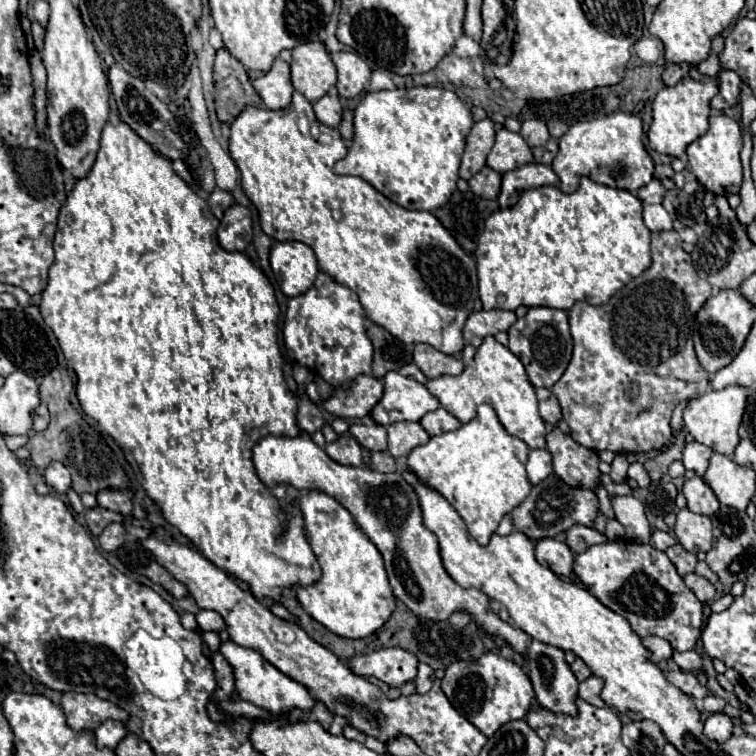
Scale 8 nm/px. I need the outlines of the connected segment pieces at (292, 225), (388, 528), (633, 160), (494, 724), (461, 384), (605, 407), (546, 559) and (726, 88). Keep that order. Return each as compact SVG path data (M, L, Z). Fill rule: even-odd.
M298 91L294 93L292 97L292 103L286 107L286 109L278 109L278 111L272 111L272 109L260 109L260 107L244 107L240 111L240 115L236 115L236 119L232 121L230 125L230 141L228 141L228 151L230 151L230 157L234 159L236 167L240 169L240 185L242 185L242 191L246 193L246 197L252 201L252 205L256 207L258 211L258 219L260 219L260 227L262 231L268 235L268 237L274 237L278 241L302 241L306 245L312 247L312 251L316 253L318 261L320 261L319 269L326 275L330 275L332 279L336 279L336 283L340 285L346 285L350 287L352 291L356 291L358 299L360 299L360 305L364 307L368 319L372 319L376 325L384 327L386 331L390 331L392 335L396 335L396 339L404 341L404 343L428 343L432 347L436 347L438 351L446 353L446 355L458 355L464 347L464 337L462 337L462 329L464 329L464 323L468 319L468 315L472 313L472 307L474 307L474 301L478 297L478 279L476 279L476 263L474 259L456 243L456 239L452 239L452 235L442 227L442 223L430 213L430 211L410 211L410 209L404 209L396 203L392 203L390 199L386 199L380 191L376 191L370 183L366 183L364 179L360 177L352 177L352 175L336 175L332 171L334 163L344 159L344 155L348 153L344 143L342 143L342 137L338 133L338 129L330 129L326 125L322 125L314 111L312 111L312 105L310 101L300 95ZM304 115L310 123L310 135L302 135L298 131L298 117Z
M302 433L300 437L294 439L290 437L260 439L254 447L254 465L258 477L268 487L278 483L290 483L296 489L316 489L334 497L344 509L348 509L356 525L382 553L394 597L400 599L416 617L424 617L430 621L444 621L454 611L466 611L480 629L484 629L490 635L500 635L504 641L510 643L510 647L516 653L526 657L530 635L504 623L490 609L490 599L482 591L462 589L444 571L438 553L438 537L424 527L418 497L412 485L408 485L398 471L384 475L384 473L374 473L368 467L344 467L332 461L324 453L324 449L320 449L310 439L308 433Z
M622 111L572 125L568 133L558 139L558 155L550 167L558 175L560 191L564 193L574 193L582 175L588 175L596 183L626 189L630 193L636 193L654 177L654 161L642 143L642 121ZM600 163L604 163L608 171L600 173Z
M486 653L472 663L452 663L444 673L442 691L446 693L452 707L486 737L492 737L504 723L512 719L522 719L528 713L534 699L532 683L522 671L522 667L494 653Z
M494 337L482 341L482 345L476 349L472 363L468 363L460 375L440 375L428 379L426 387L440 401L440 405L458 421L468 423L476 417L476 405L488 403L494 407L500 423L510 435L522 439L530 449L546 447L544 421L538 413L536 393L526 377L526 369L522 361L508 347L500 345Z
M658 231L652 233L652 265L638 275L636 279L630 279L624 287L622 287L622 295L620 291L616 291L616 295L612 295L612 299L604 305L590 305L590 303L574 303L574 307L568 311L568 321L570 321L570 335L574 341L574 351L572 351L572 359L564 371L564 375L556 381L556 385L552 387L552 393L558 397L560 405L562 405L562 413L564 413L564 421L570 427L570 435L574 441L578 441L580 445L592 449L592 451L614 451L614 453L648 453L652 449L658 449L662 445L666 445L672 437L670 431L670 417L674 407L684 401L684 399L696 399L700 395L704 395L710 389L710 375L700 367L696 353L694 353L694 343L692 343L692 333L690 333L690 323L694 327L694 315L698 313L698 309L704 305L704 301L712 295L712 287L708 281L702 281L696 275L696 269L692 265L690 255L682 249L682 239L676 231Z
M538 539L534 545L538 563L550 567L558 577L570 577L574 565L574 553L564 541L552 539Z
M720 71L718 73L718 93L712 97L710 107L712 109L726 109L734 107L740 97L740 77L734 71Z

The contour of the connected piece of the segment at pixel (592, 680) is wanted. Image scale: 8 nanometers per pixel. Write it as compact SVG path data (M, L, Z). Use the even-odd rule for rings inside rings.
M590 675L586 681L582 681L582 683L580 683L578 695L580 695L584 701L588 701L590 705L594 705L594 707L606 707L606 703L600 699L602 685L604 685L604 681L602 681L600 677Z

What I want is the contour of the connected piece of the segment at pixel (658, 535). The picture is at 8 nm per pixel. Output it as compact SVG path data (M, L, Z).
M654 529L652 539L650 539L650 545L652 545L652 547L656 547L658 551L666 551L668 547L672 547L672 545L674 545L674 537L672 537L670 533L666 533L666 531Z

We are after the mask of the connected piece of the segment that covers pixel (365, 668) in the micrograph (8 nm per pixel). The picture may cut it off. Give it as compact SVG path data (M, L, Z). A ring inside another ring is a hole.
M386 647L366 655L354 655L346 659L346 665L360 677L374 675L390 687L400 687L416 677L418 659L400 647Z

